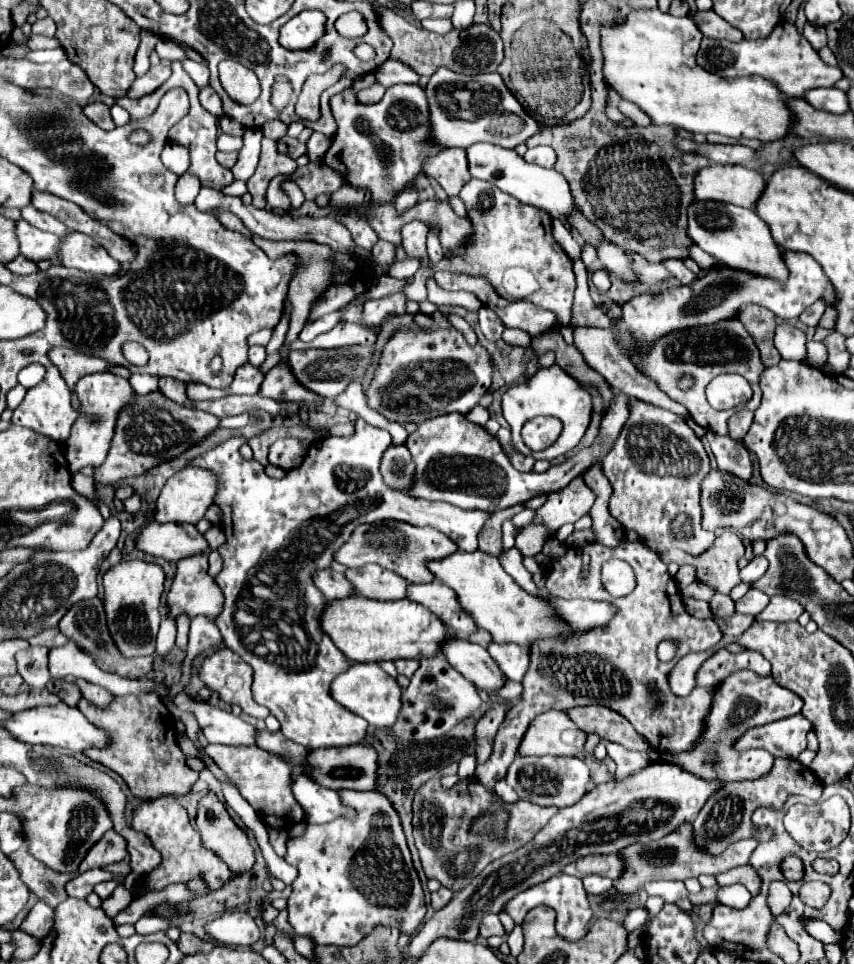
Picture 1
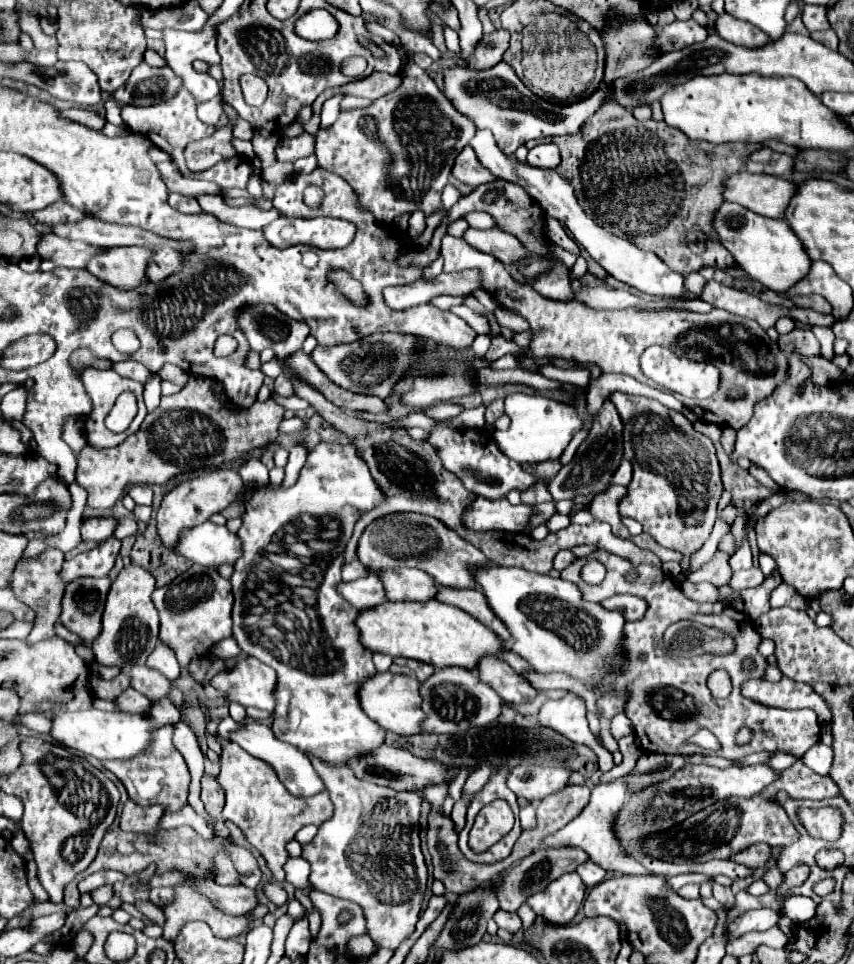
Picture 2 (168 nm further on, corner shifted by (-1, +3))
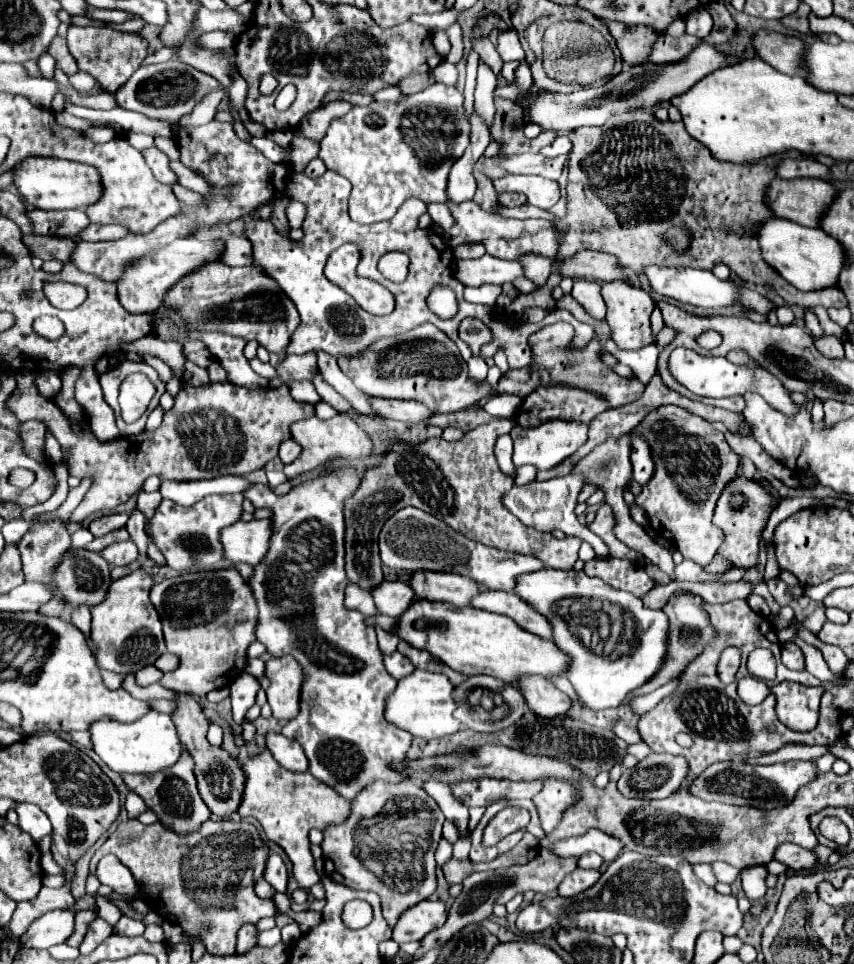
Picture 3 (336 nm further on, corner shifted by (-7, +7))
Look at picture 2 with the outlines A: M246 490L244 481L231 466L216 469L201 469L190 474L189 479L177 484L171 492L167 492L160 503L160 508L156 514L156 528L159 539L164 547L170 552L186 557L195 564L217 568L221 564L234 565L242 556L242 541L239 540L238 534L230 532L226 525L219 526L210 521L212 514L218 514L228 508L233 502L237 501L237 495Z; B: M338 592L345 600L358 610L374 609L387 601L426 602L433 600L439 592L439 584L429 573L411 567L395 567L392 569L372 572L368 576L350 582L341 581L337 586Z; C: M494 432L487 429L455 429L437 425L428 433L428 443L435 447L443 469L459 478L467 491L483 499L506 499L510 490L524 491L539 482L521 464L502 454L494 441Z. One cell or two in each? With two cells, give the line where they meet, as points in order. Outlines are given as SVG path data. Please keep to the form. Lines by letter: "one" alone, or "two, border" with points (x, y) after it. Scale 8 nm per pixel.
A: two, border (209, 521), (204, 521), (194, 527), (185, 529), (178, 536), (176, 552)
B: two, border (378, 572), (378, 578), (382, 582), (382, 588), (388, 600)
C: one

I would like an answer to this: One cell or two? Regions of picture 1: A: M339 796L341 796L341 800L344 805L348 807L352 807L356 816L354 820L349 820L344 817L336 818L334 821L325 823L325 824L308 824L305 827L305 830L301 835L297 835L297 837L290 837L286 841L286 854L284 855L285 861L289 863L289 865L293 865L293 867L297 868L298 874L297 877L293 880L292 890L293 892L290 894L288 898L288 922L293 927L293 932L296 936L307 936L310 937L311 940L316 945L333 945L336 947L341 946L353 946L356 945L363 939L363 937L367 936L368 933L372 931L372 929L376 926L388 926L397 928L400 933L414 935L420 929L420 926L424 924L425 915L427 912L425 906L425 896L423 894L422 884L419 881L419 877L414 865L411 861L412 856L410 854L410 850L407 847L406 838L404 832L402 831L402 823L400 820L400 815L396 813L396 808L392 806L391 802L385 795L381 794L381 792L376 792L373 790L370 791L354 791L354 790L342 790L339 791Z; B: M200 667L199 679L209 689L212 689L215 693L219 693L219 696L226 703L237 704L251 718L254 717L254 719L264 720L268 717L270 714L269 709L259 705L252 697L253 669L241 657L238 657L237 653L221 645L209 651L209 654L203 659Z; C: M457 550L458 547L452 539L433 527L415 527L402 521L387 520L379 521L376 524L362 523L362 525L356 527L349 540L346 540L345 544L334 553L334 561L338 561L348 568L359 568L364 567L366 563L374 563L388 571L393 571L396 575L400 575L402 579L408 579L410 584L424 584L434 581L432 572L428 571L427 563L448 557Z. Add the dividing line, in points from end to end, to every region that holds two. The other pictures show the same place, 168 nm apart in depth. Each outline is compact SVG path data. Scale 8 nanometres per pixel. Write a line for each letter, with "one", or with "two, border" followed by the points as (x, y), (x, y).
A: one
B: one
C: one

